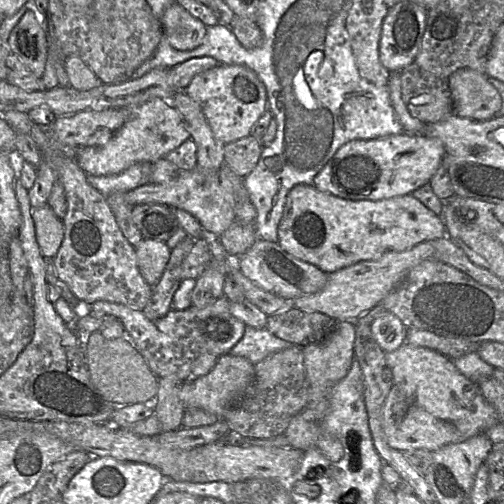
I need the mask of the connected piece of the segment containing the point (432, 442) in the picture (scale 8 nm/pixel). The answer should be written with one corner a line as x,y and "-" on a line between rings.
404,342
398,349
386,353
393,384
383,405
383,429
388,444
401,452
412,449
436,451
445,445
460,443
485,433
500,423
493,405
483,395
479,384
461,373
450,358
440,352

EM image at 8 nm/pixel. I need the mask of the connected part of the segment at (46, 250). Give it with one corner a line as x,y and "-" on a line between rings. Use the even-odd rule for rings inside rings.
49,204
32,208
36,240
42,255
51,260
58,252
64,238
65,227

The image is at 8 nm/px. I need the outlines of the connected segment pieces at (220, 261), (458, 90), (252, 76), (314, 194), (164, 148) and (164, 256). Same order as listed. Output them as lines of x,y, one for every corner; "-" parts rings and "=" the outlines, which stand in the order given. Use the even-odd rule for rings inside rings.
204,230
199,239
204,239
211,252
211,261
204,273
196,279
192,291
192,306
204,308
224,296
224,282
228,274
228,253
222,245
220,235
=
469,68
456,70
448,78
454,113
473,120
489,120
500,110
502,99
486,73
=
219,64
200,72
188,84
186,92
201,106
222,145
252,134
257,121
268,109
264,83
253,69
244,64
=
298,184
288,193
278,227
278,244
293,256
330,274
387,252
411,249
423,241
447,235
443,218
413,195
382,200
350,200
=
156,97
131,109
131,115
114,136
102,146
78,148
76,161
86,172
96,176
121,173
135,163
153,163
191,139
190,126
167,100
=
150,238
142,239
135,250
141,275
148,284
155,285
167,267
172,250
165,241

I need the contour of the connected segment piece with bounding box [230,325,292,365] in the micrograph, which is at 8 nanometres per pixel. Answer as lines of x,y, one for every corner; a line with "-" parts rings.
247,325
243,337
230,350
230,353
235,356
243,356
255,365
270,354
291,345
290,342
271,333
266,327
255,328

